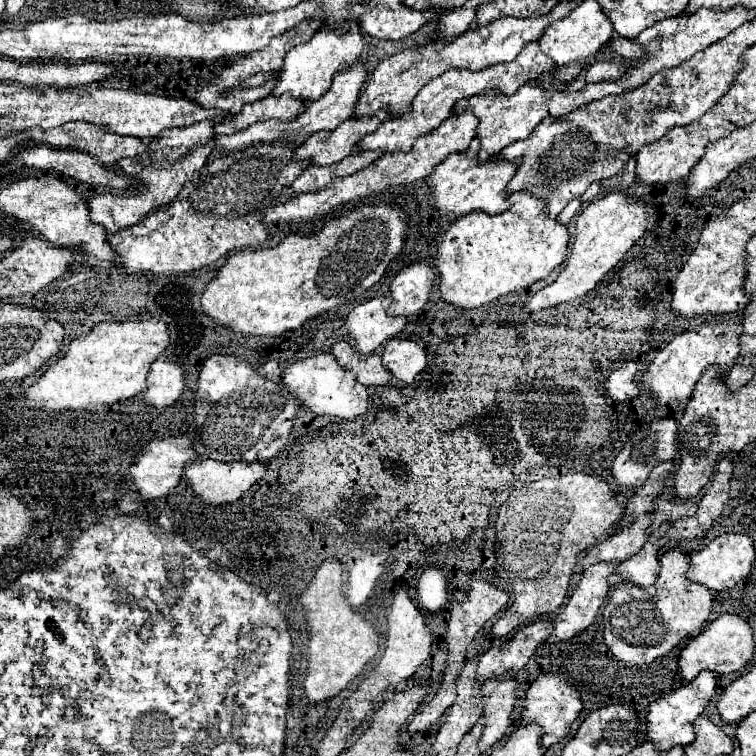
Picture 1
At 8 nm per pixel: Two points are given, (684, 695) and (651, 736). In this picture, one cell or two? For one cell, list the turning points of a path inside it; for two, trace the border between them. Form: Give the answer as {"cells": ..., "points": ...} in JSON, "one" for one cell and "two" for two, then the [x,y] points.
{"cells":"one","points":[[675,727]]}

